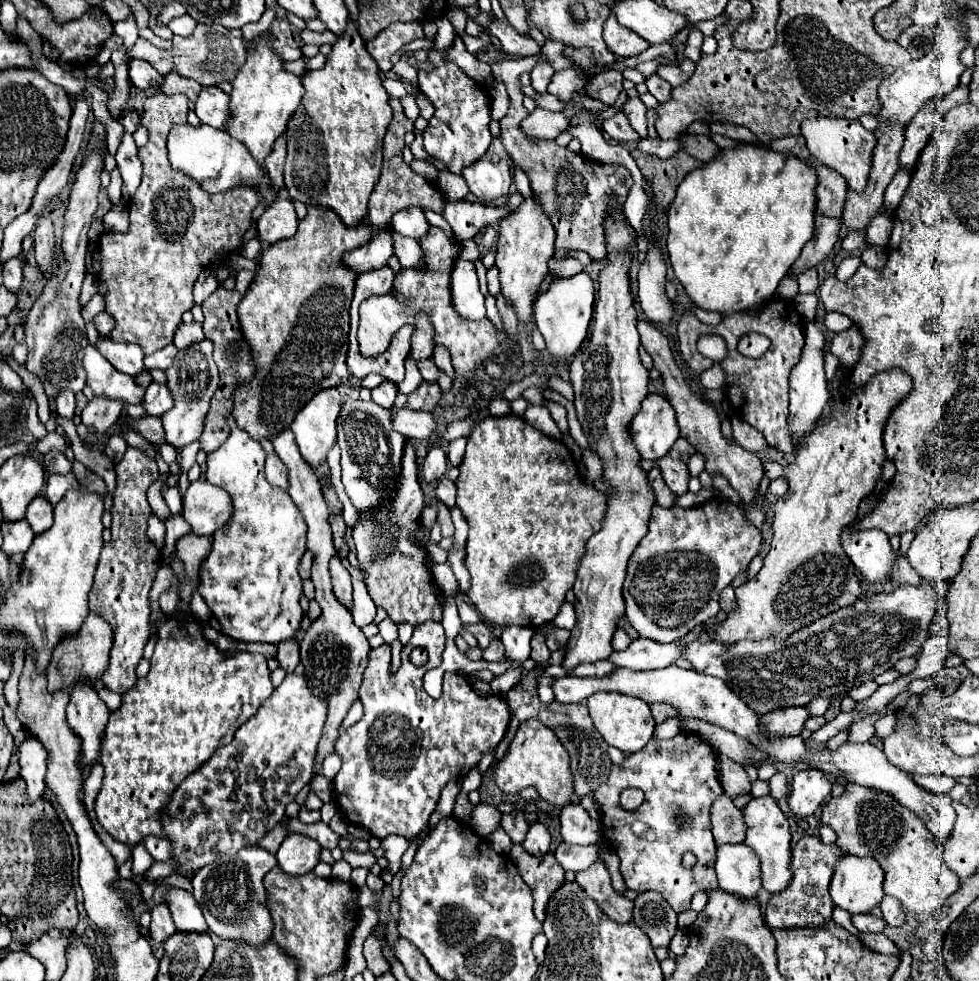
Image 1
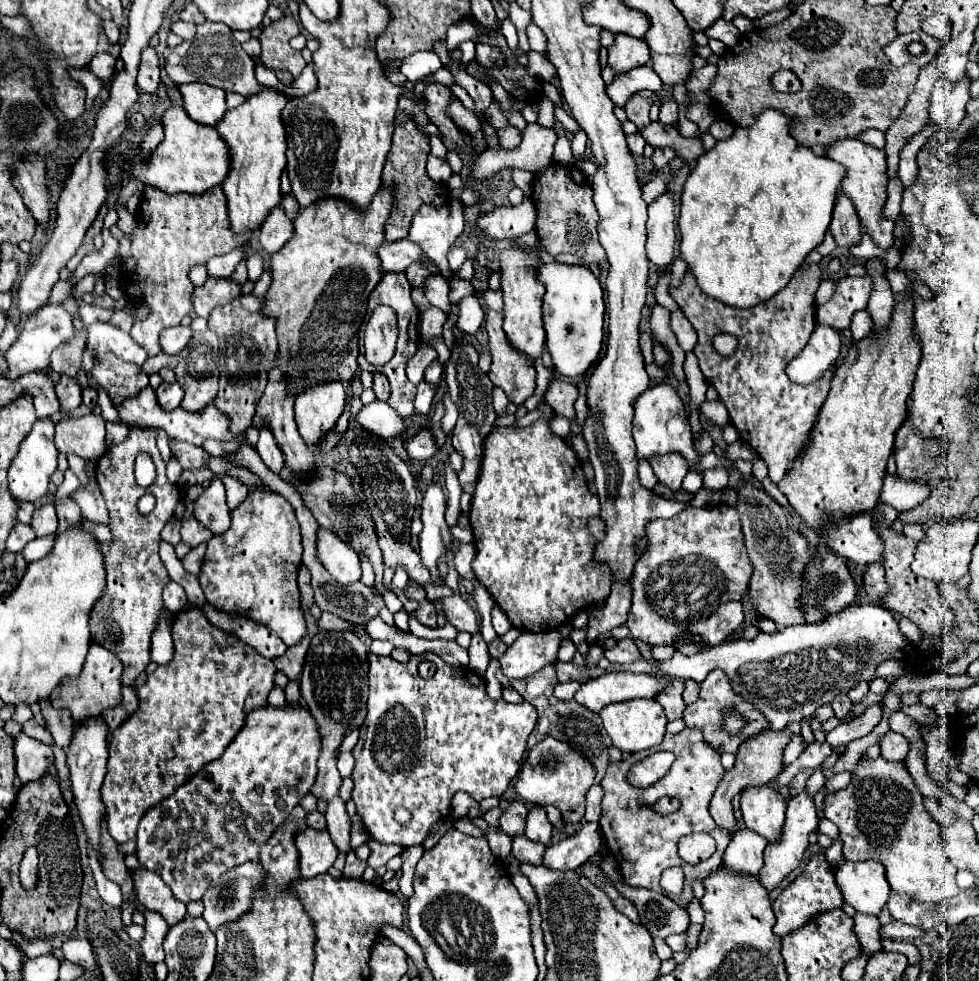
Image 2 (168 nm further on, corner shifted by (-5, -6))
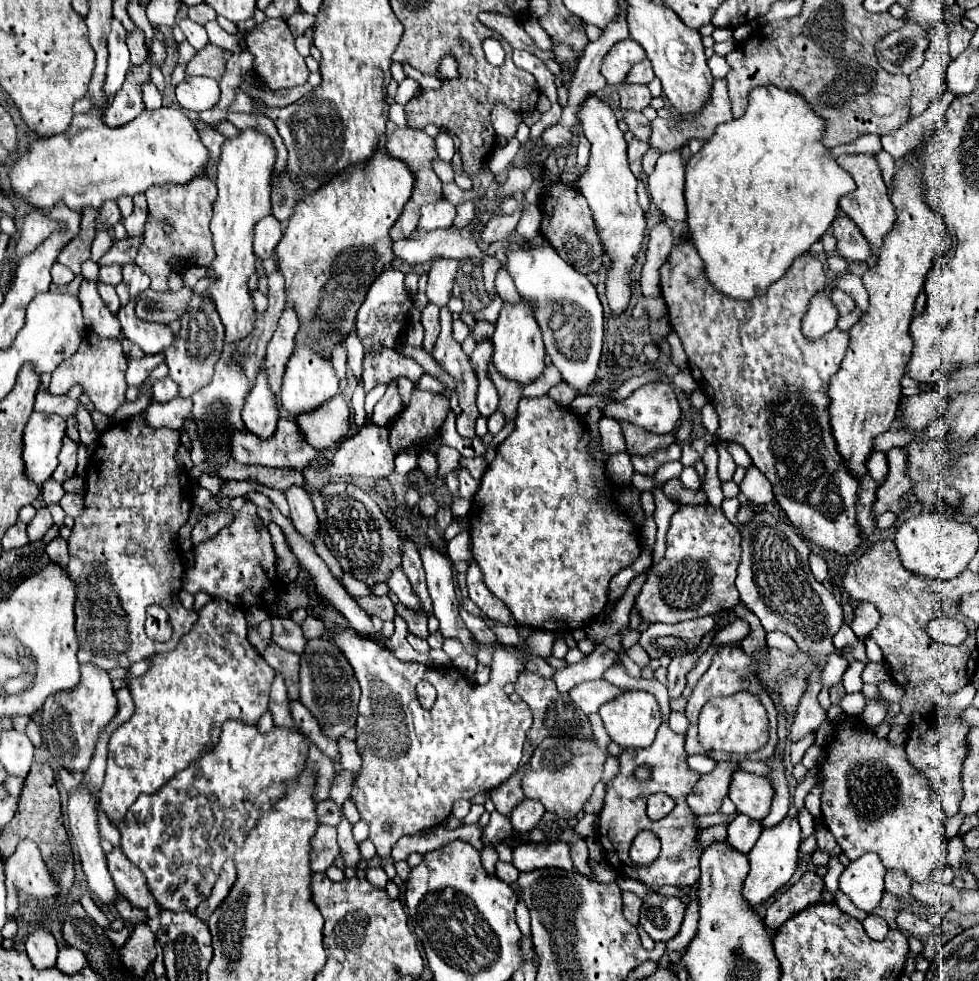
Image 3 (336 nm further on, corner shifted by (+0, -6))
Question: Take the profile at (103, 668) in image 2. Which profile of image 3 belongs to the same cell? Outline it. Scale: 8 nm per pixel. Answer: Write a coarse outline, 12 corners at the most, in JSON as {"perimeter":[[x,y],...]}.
{"perimeter":[[83,663],[79,685],[41,715],[55,763],[83,773],[115,717],[109,673]]}

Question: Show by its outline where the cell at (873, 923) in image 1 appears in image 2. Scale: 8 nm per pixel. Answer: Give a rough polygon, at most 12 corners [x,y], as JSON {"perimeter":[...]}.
{"perimeter":[[900,921],[880,927],[886,939],[924,937],[920,927],[910,927]]}

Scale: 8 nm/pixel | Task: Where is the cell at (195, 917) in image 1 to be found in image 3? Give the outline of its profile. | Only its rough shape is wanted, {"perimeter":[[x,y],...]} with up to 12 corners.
{"perimeter":[[121,849],[107,855],[117,891],[149,919],[159,917],[147,879]]}

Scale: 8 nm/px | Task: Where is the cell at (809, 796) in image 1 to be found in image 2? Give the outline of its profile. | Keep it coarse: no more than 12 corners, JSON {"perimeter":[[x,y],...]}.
{"perimeter":[[790,797],[782,835],[758,881],[768,891],[800,865],[816,831],[814,801]]}

